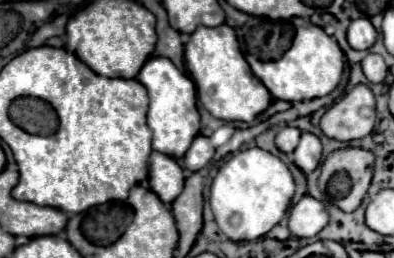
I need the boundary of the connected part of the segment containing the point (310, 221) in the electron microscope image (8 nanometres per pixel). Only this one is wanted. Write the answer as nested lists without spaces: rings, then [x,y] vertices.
[[[303,195],[303,199],[289,211],[289,231],[293,237],[315,237],[327,221],[327,209],[311,195]]]

